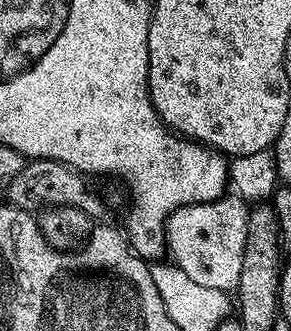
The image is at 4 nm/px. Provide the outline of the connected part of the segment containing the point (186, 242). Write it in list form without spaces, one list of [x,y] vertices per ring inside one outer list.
[[[225,195],[214,202],[180,206],[169,215],[166,223],[170,258],[196,284],[226,293],[236,290],[241,275],[249,212],[248,202],[236,195]]]

